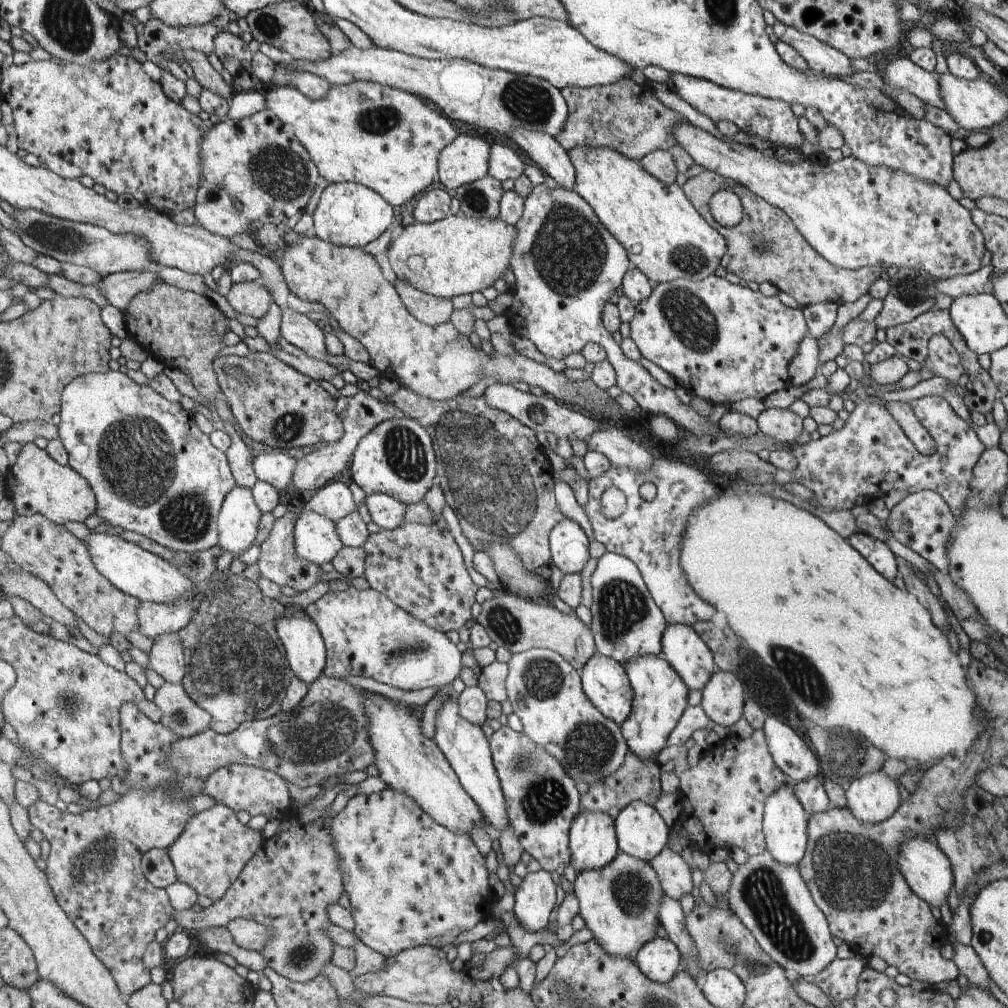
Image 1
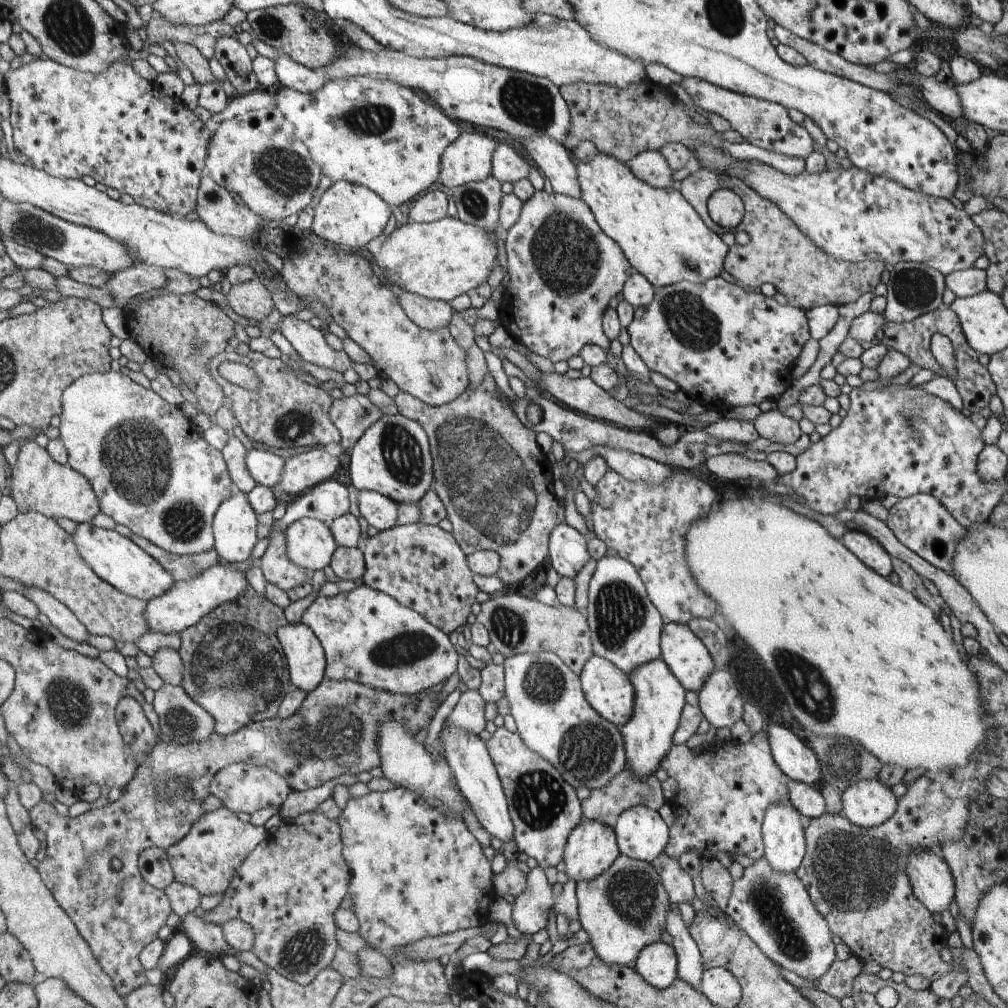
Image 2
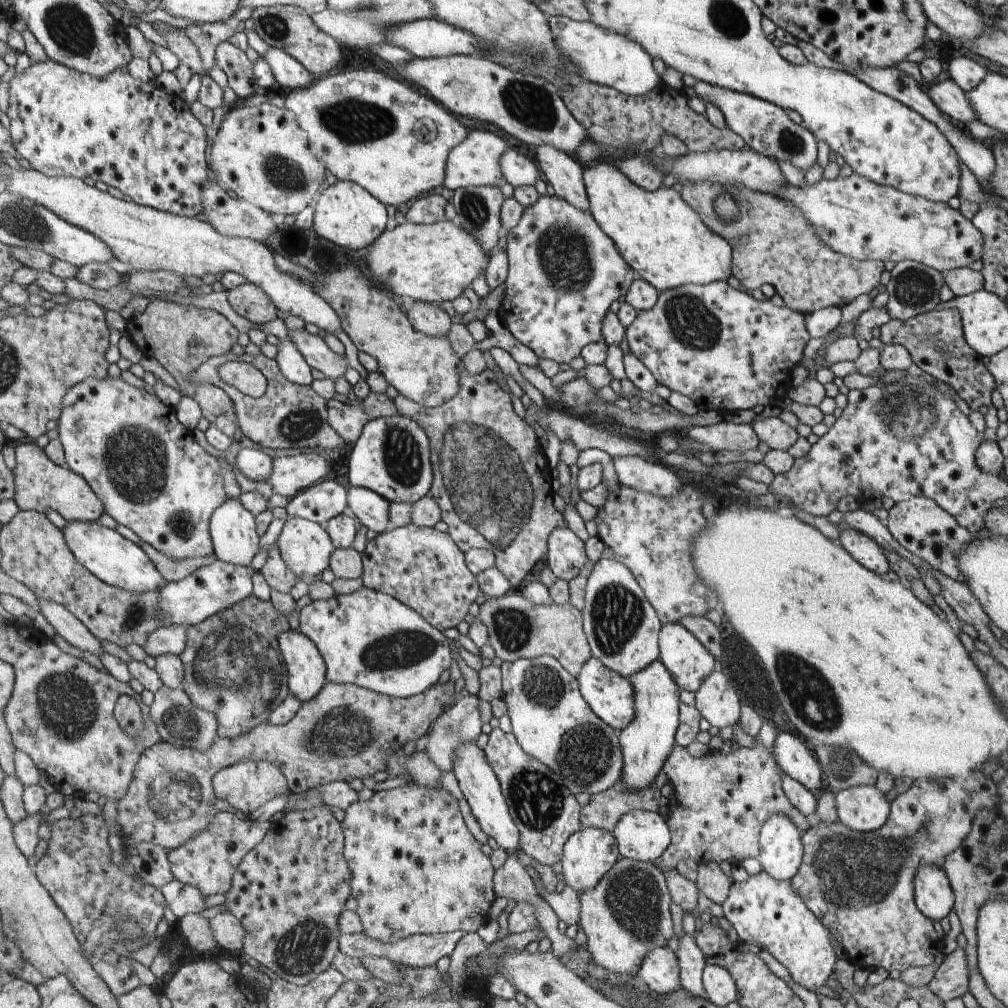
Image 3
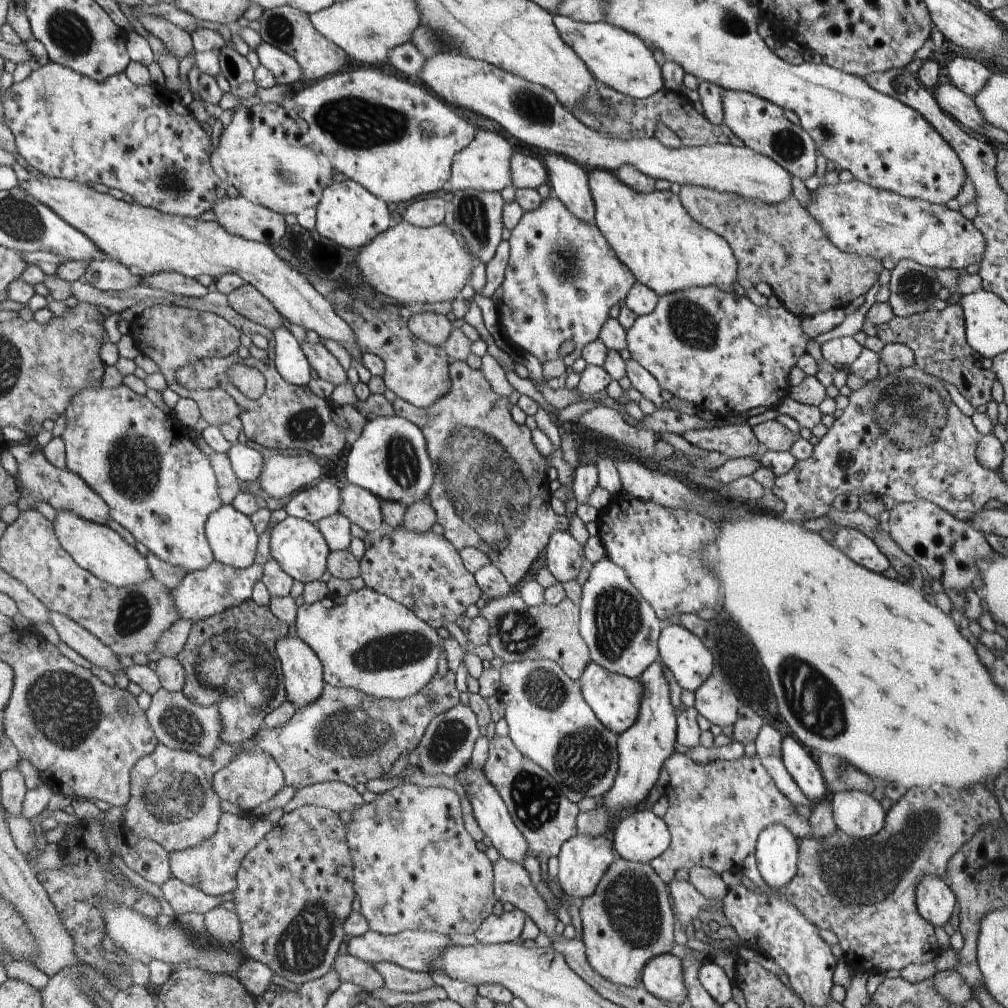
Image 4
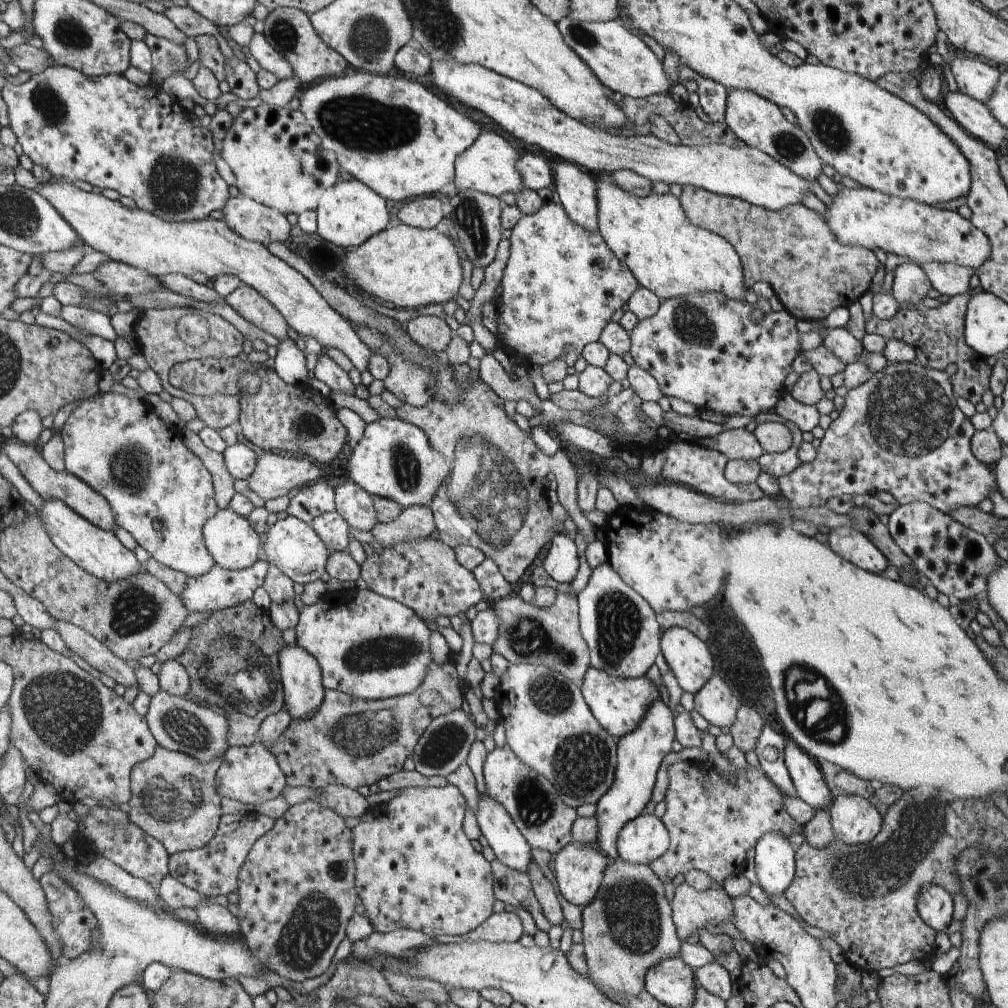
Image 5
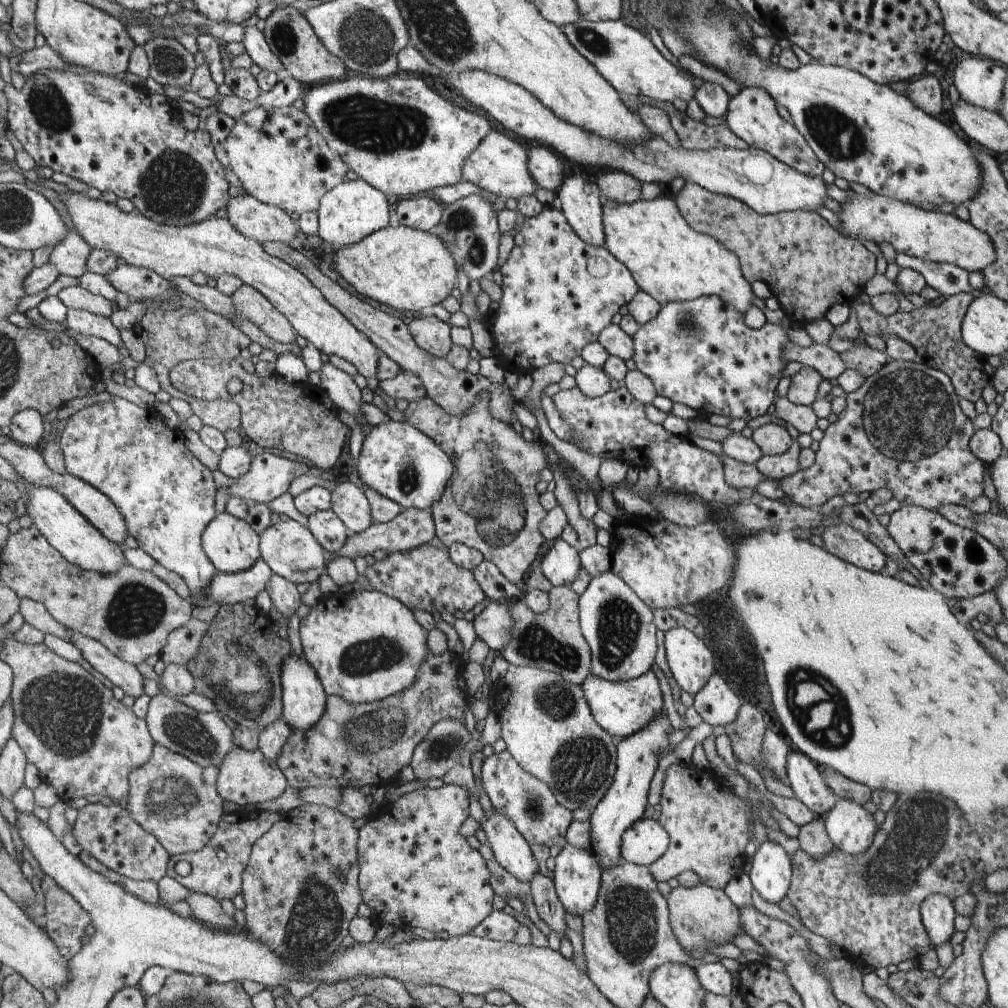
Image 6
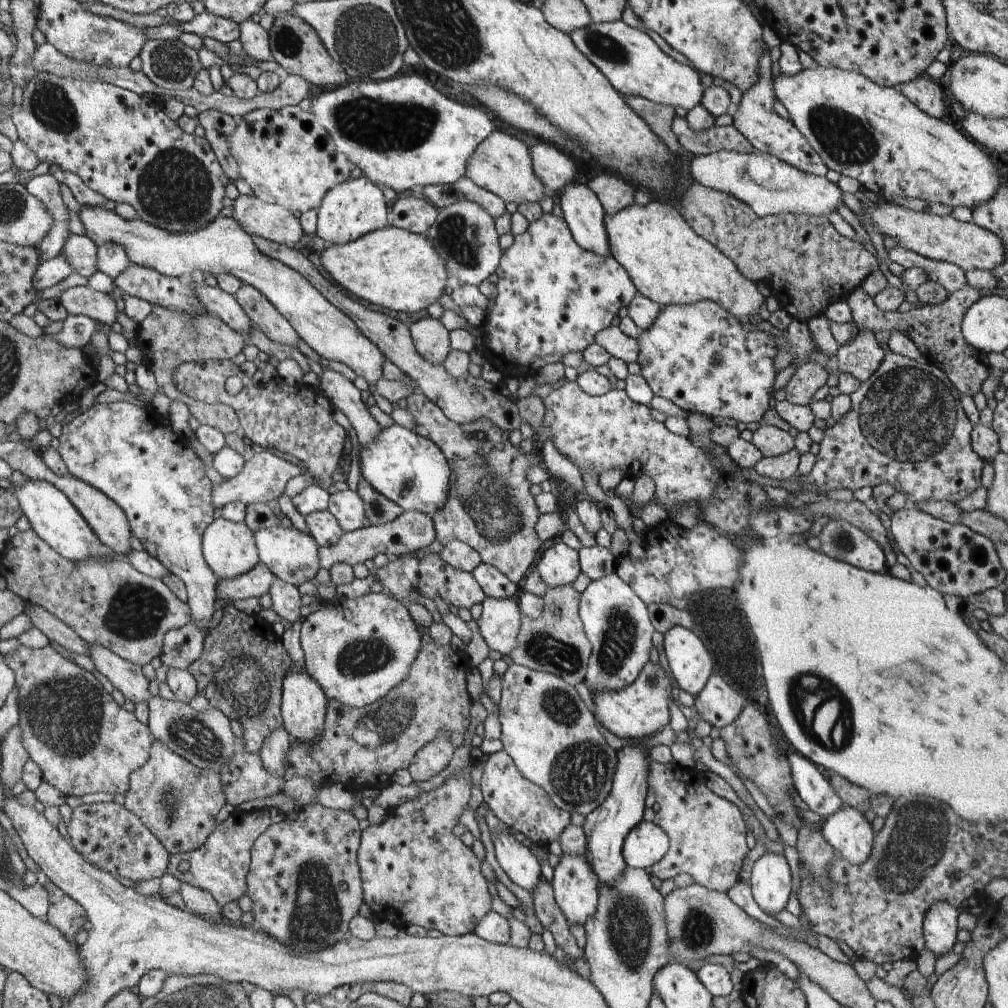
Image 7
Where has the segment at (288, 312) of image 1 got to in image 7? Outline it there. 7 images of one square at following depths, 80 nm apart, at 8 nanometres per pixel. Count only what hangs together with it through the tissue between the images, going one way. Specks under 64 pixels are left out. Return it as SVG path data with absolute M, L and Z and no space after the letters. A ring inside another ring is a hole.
M325 364L322 371L321 390L331 397L332 404L344 412L356 431L362 447L369 445L382 430L367 409L362 392L343 374L337 373Z

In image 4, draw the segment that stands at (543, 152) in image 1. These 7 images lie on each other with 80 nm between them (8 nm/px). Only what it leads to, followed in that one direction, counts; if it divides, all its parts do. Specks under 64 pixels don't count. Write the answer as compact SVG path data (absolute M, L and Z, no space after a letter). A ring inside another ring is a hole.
M546 154L546 171L558 198L582 222L595 222L595 205L584 168L558 154Z

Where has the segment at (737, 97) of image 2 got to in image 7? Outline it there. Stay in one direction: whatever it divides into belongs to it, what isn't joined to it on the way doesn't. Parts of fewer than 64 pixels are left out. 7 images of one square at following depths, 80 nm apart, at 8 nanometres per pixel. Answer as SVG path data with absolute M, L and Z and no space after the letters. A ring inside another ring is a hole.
M764 47L759 60L759 81L742 93L740 103L731 110L733 125L756 150L774 155L778 160L805 173L824 177L829 169L824 161L808 144L804 135L800 134L794 123L780 116L773 107L776 99L773 89L773 64L770 48Z

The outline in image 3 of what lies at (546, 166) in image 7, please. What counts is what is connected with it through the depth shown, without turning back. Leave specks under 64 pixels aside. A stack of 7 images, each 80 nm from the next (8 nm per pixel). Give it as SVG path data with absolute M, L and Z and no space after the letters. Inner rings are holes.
M510 147L502 156L502 172L504 182L509 182L514 188L534 185L537 179L542 178L537 164Z

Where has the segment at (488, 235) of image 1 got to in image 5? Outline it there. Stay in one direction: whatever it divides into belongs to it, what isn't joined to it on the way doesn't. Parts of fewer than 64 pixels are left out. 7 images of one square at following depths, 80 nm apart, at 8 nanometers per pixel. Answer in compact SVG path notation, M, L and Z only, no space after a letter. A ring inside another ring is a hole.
M403 223L378 232L360 247L346 252L342 266L348 278L368 294L390 302L398 309L418 309L448 302L458 292L462 284L462 264L457 247L436 229Z

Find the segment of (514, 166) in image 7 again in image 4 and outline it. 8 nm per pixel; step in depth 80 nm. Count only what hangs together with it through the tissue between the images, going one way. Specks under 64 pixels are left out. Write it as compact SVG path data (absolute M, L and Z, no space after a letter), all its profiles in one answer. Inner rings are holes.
M492 130L476 132L476 137L471 144L462 148L460 152L456 152L451 168L451 179L449 180L452 188L456 191L476 189L498 194L506 187L514 187L511 168L514 154L512 146L500 134L492 132Z

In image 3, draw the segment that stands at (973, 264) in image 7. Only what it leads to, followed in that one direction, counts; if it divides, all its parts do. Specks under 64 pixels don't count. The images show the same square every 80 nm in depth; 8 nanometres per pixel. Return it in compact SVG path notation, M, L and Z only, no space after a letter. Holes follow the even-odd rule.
M856 173L834 179L822 177L814 184L805 181L800 186L786 182L779 197L799 209L824 244L854 260L890 260L896 264L910 259L941 273L982 260L983 234L960 210L880 185Z

